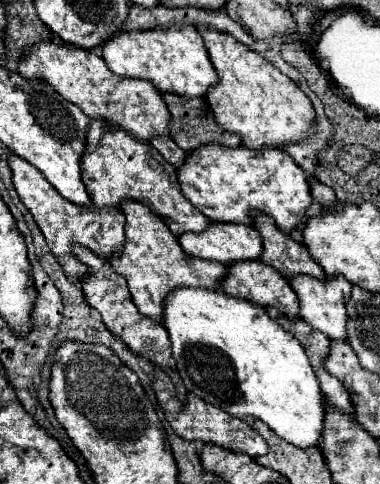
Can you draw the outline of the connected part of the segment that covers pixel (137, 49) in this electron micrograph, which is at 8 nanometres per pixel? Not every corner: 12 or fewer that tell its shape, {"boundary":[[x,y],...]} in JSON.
{"boundary":[[190,24],[118,32],[108,68],[162,92],[204,96],[218,80]]}

